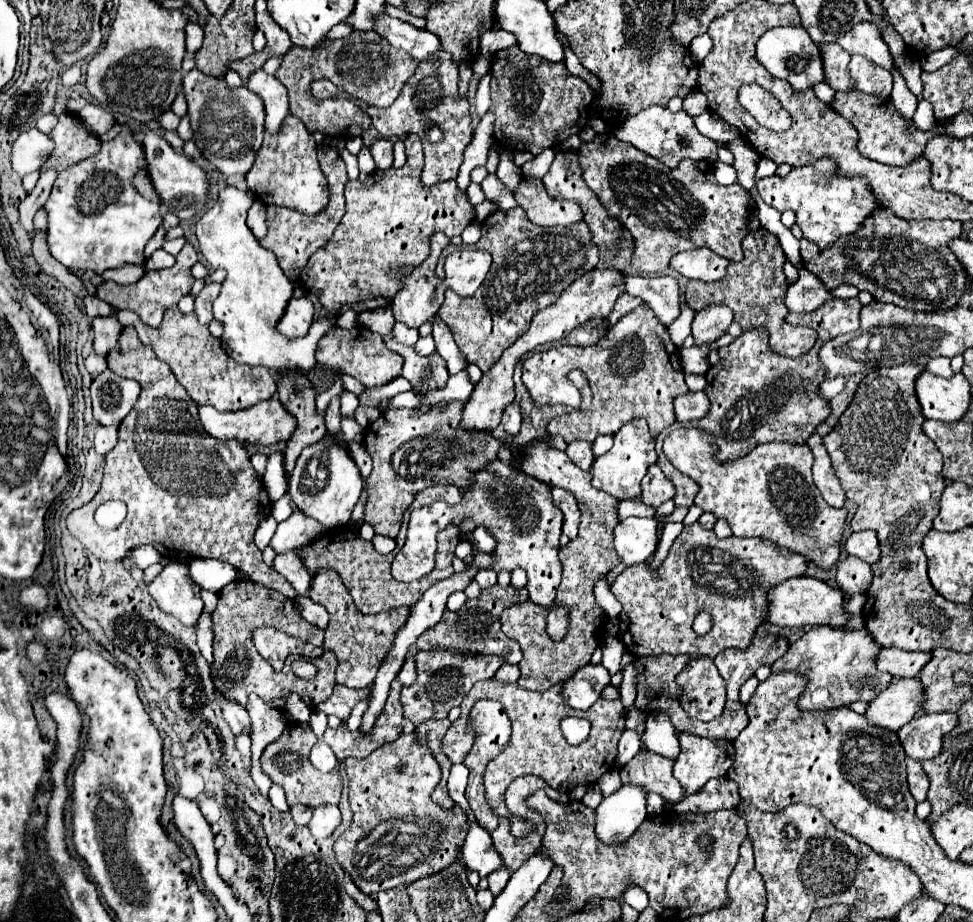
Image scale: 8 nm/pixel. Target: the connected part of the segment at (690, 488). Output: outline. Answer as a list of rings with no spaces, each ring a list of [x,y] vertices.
[[[669,426],[667,430],[663,430],[663,432],[657,436],[657,456],[659,456],[657,464],[659,464],[659,468],[669,476],[669,480],[671,480],[671,482],[675,484],[675,488],[677,488],[677,494],[675,494],[675,498],[673,498],[675,506],[685,506],[685,508],[689,508],[689,506],[693,506],[695,492],[699,492],[699,484],[695,484],[695,480],[691,480],[689,476],[683,476],[683,474],[667,460],[667,456],[663,454],[661,446],[663,446],[665,436],[667,436],[671,430],[675,430],[675,428]]]

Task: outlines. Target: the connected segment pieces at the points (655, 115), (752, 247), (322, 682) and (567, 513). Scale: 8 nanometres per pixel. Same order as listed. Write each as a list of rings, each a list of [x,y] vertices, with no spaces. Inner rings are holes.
[[[649,106],[641,110],[637,116],[631,116],[615,130],[615,136],[633,144],[641,152],[655,156],[657,160],[661,160],[671,168],[675,168],[683,158],[711,160],[711,162],[715,162],[717,158],[717,142],[705,138],[697,128],[693,130],[693,118],[687,112],[679,110],[673,114],[665,106]]]
[[[765,228],[749,232],[743,242],[743,260],[741,262],[731,262],[727,268],[727,276],[717,282],[699,282],[699,280],[689,280],[685,288],[685,302],[693,310],[701,310],[707,304],[725,304],[733,310],[735,322],[741,326],[743,332],[751,328],[767,328],[769,332],[769,344],[775,352],[781,356],[797,358],[803,352],[809,352],[811,346],[815,344],[817,336],[813,328],[805,326],[791,326],[785,322],[789,310],[785,306],[785,274],[783,274],[783,264],[785,264],[785,252],[779,244],[779,238]]]
[[[235,580],[231,584],[227,584],[225,588],[221,588],[219,592],[219,604],[211,614],[211,622],[213,622],[213,654],[215,654],[215,662],[213,662],[213,682],[215,682],[215,690],[221,692],[227,698],[233,698],[237,702],[241,702],[245,706],[247,702],[247,694],[255,692],[257,696],[261,696],[267,704],[275,706],[275,708],[283,708],[283,702],[287,698],[289,692],[297,692],[311,708],[315,708],[319,702],[323,702],[333,686],[335,686],[335,668],[337,668],[337,658],[333,652],[325,652],[317,666],[317,678],[315,680],[299,680],[297,676],[293,676],[291,668],[283,668],[279,672],[275,672],[265,658],[261,658],[261,654],[257,652],[257,648],[253,646],[253,630],[259,626],[271,626],[277,628],[289,636],[301,638],[305,642],[311,644],[323,644],[323,630],[305,622],[297,608],[295,602],[271,588],[265,588],[257,582],[243,582],[243,580]]]
[[[553,488],[553,502],[557,508],[561,508],[565,522],[563,522],[563,534],[567,534],[569,538],[577,536],[577,526],[579,526],[579,508],[577,508],[577,500],[571,492],[563,490],[563,488]]]

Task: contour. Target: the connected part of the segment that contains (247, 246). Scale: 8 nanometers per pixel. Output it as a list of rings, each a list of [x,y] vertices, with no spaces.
[[[227,186],[219,192],[217,202],[199,218],[197,222],[197,240],[201,254],[209,262],[211,270],[223,268],[227,278],[221,284],[221,292],[213,302],[215,320],[225,324],[221,336],[227,346],[227,354],[239,364],[265,366],[271,370],[299,370],[309,374],[315,370],[315,348],[317,340],[323,338],[333,328],[331,318],[319,318],[311,326],[311,336],[287,340],[277,330],[275,324],[281,318],[287,302],[293,294],[293,284],[285,278],[275,256],[259,244],[253,232],[247,226],[247,210],[251,208],[255,196],[249,190],[239,190]]]

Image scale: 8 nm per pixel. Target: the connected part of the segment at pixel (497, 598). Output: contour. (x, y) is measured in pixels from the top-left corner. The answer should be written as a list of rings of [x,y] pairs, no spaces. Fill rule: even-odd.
[[[495,584],[493,588],[485,588],[481,590],[479,598],[467,600],[463,604],[461,610],[451,612],[445,610],[443,618],[439,620],[439,624],[435,624],[433,628],[429,628],[427,632],[423,632],[417,640],[417,650],[431,650],[431,648],[449,648],[455,654],[493,654],[493,656],[501,656],[505,658],[505,662],[509,664],[519,664],[521,662],[521,648],[515,640],[511,640],[509,636],[503,634],[501,626],[499,626],[499,614],[519,602],[527,600],[527,590],[515,590],[513,586],[509,588],[501,588],[499,584]]]

